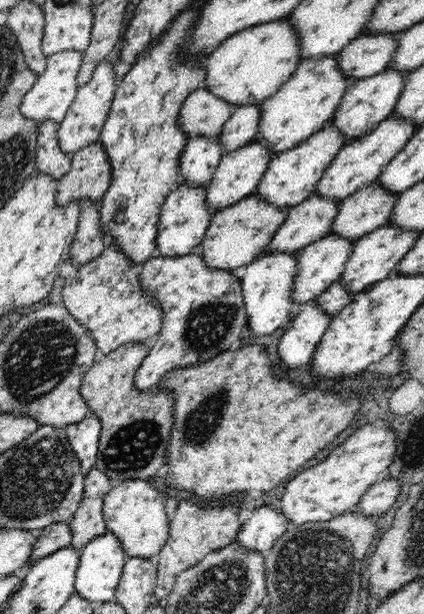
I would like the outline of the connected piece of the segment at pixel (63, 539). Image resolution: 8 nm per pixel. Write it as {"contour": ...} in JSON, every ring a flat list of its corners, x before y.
{"contour":[[69,521,57,522,40,530,31,561,46,558,58,550,67,548,73,542,72,527]]}

